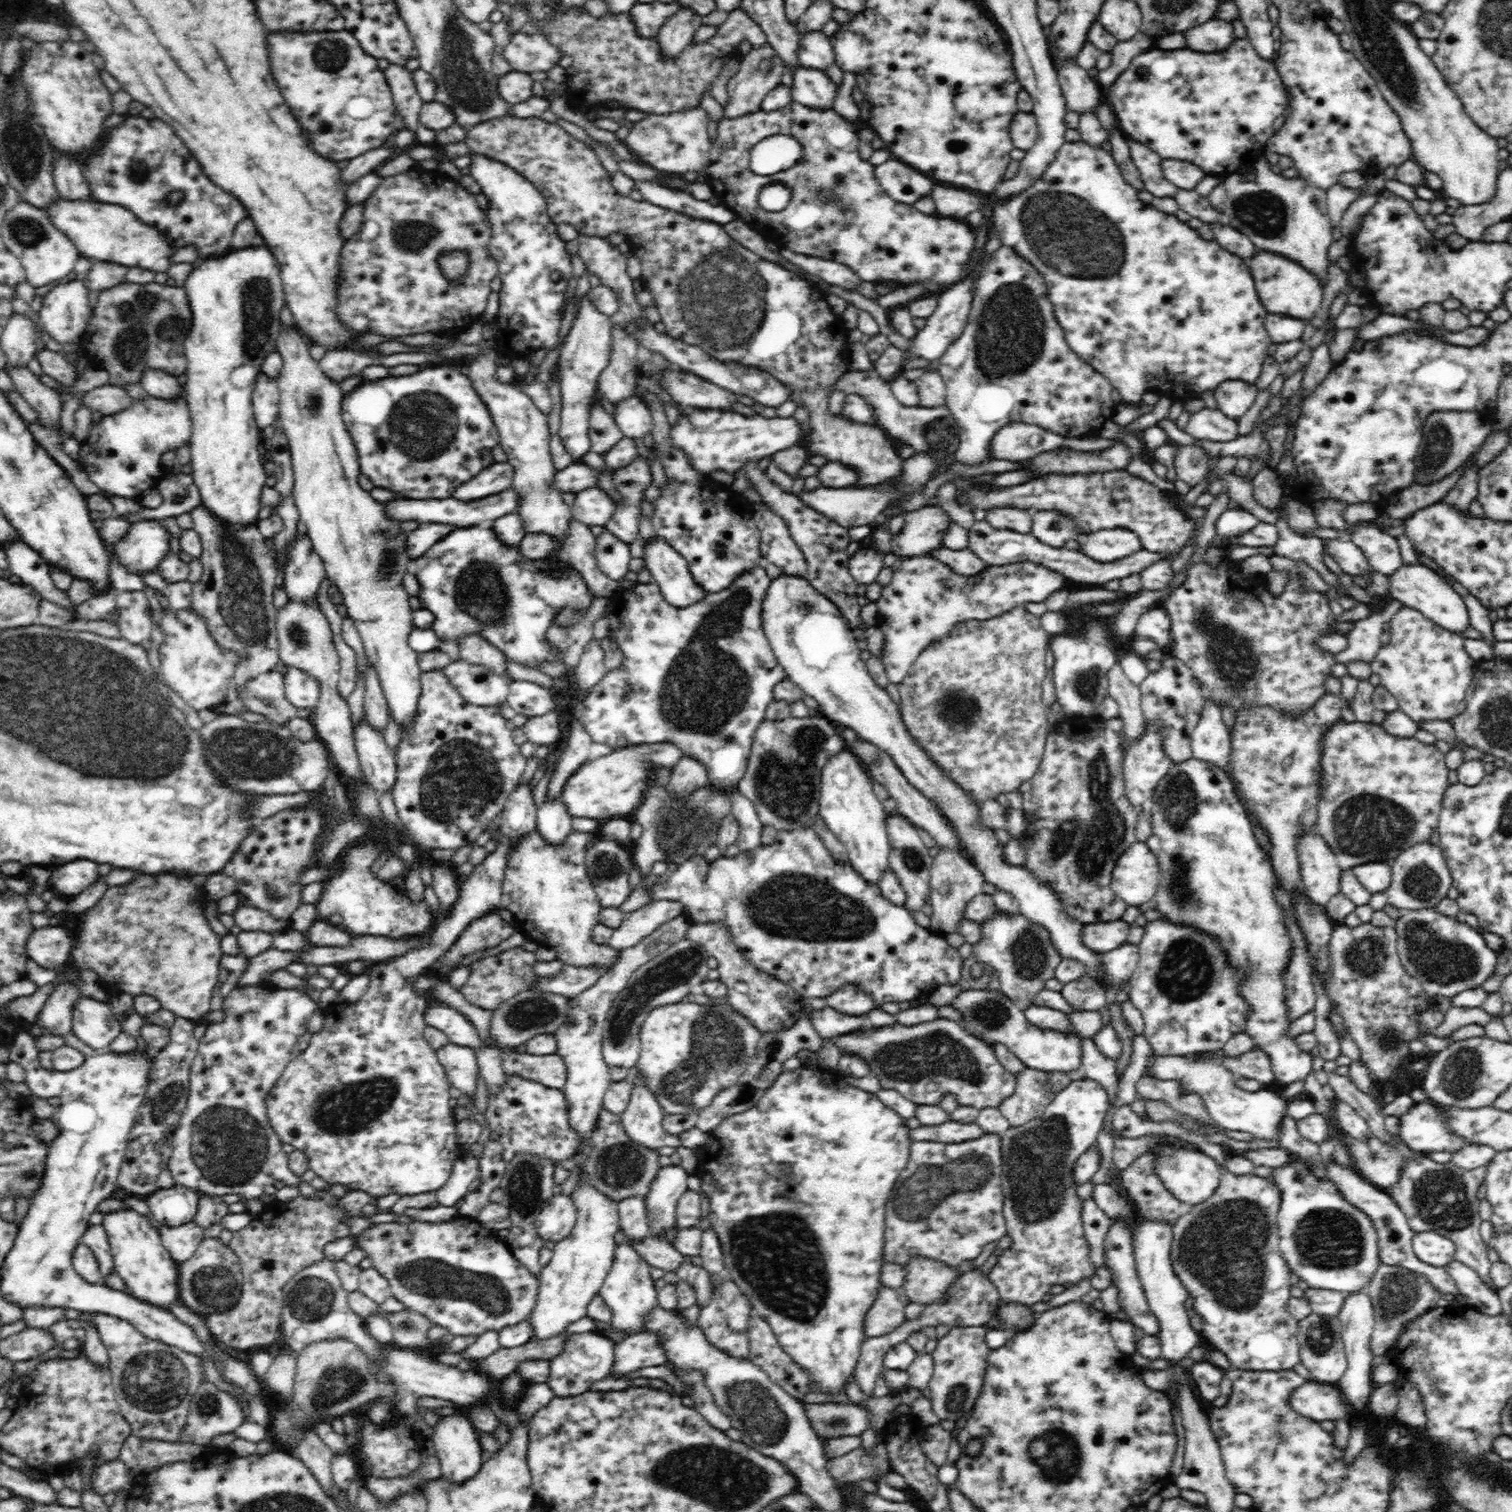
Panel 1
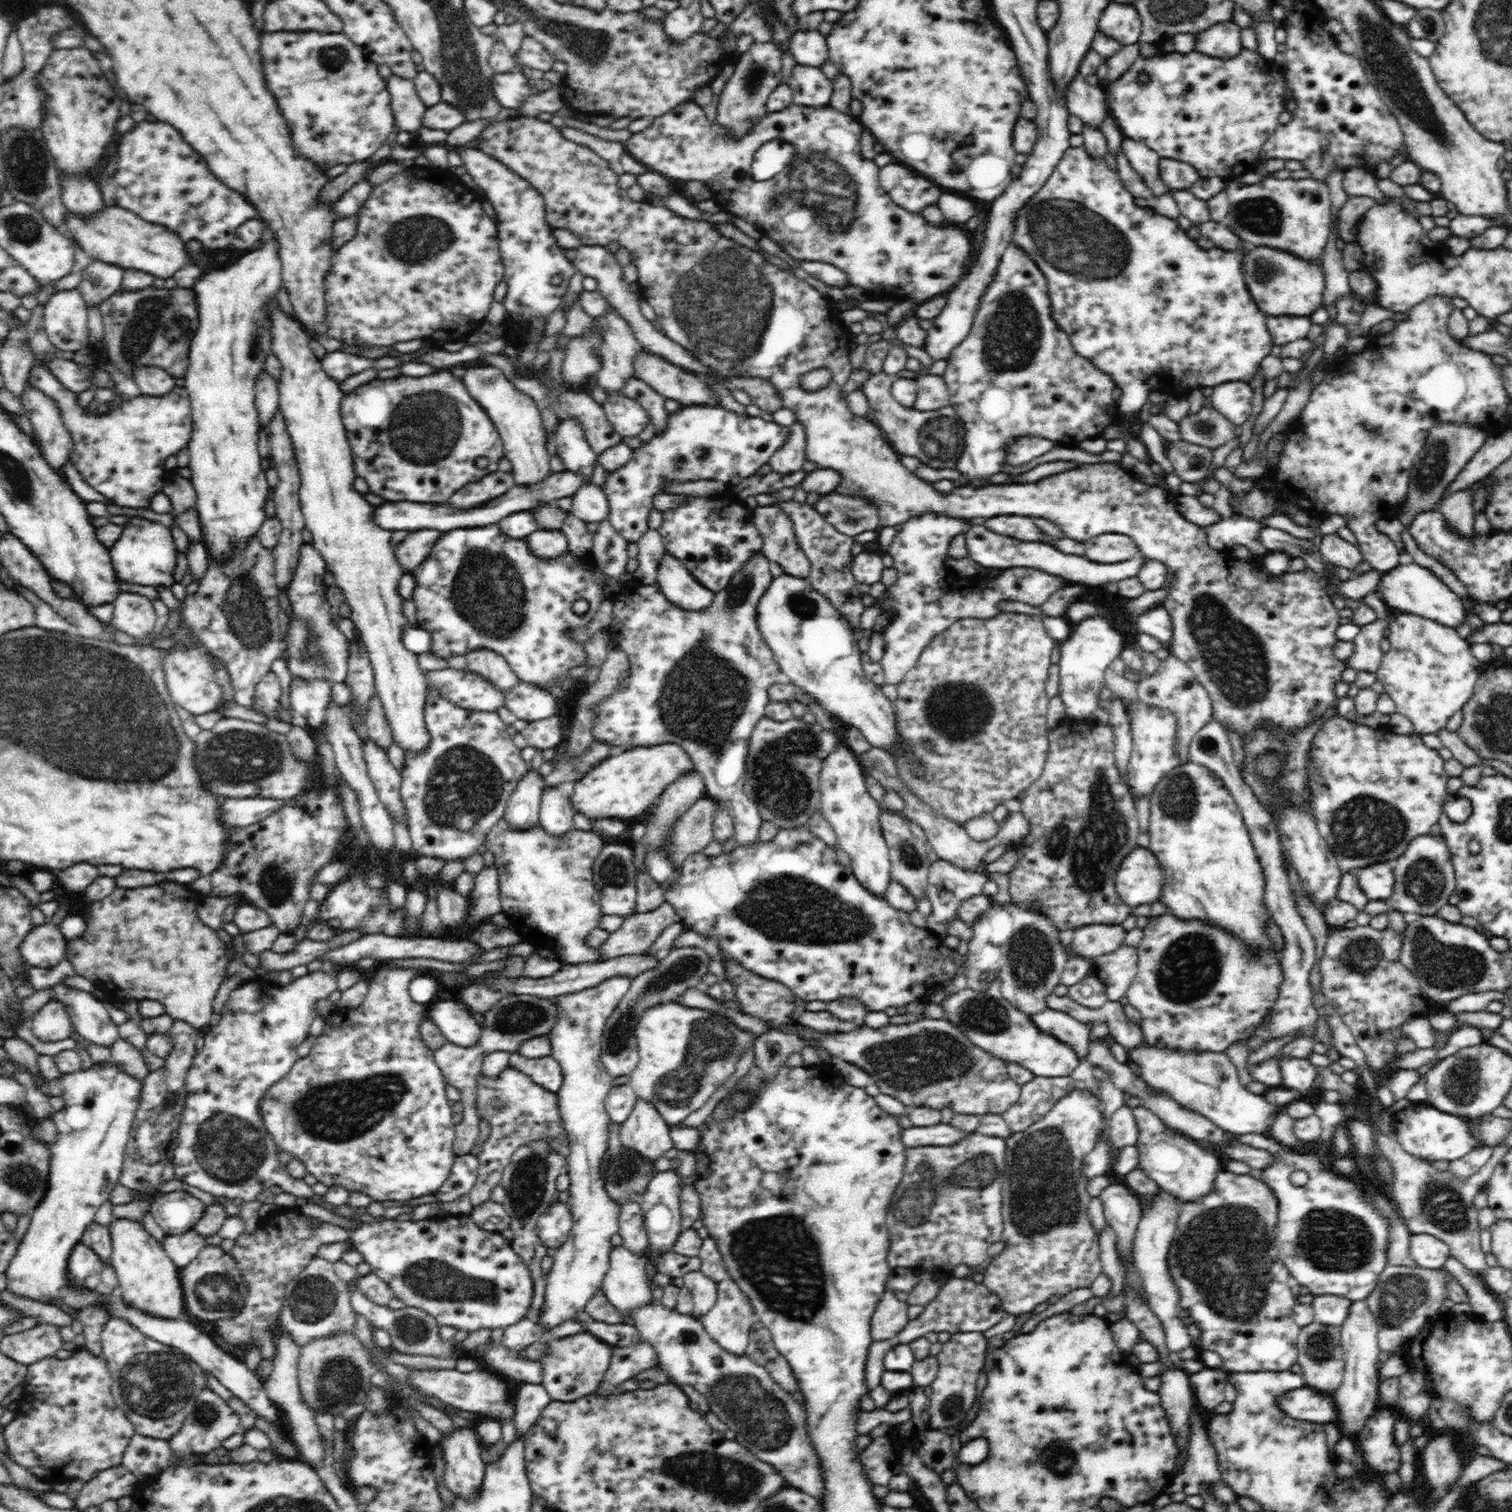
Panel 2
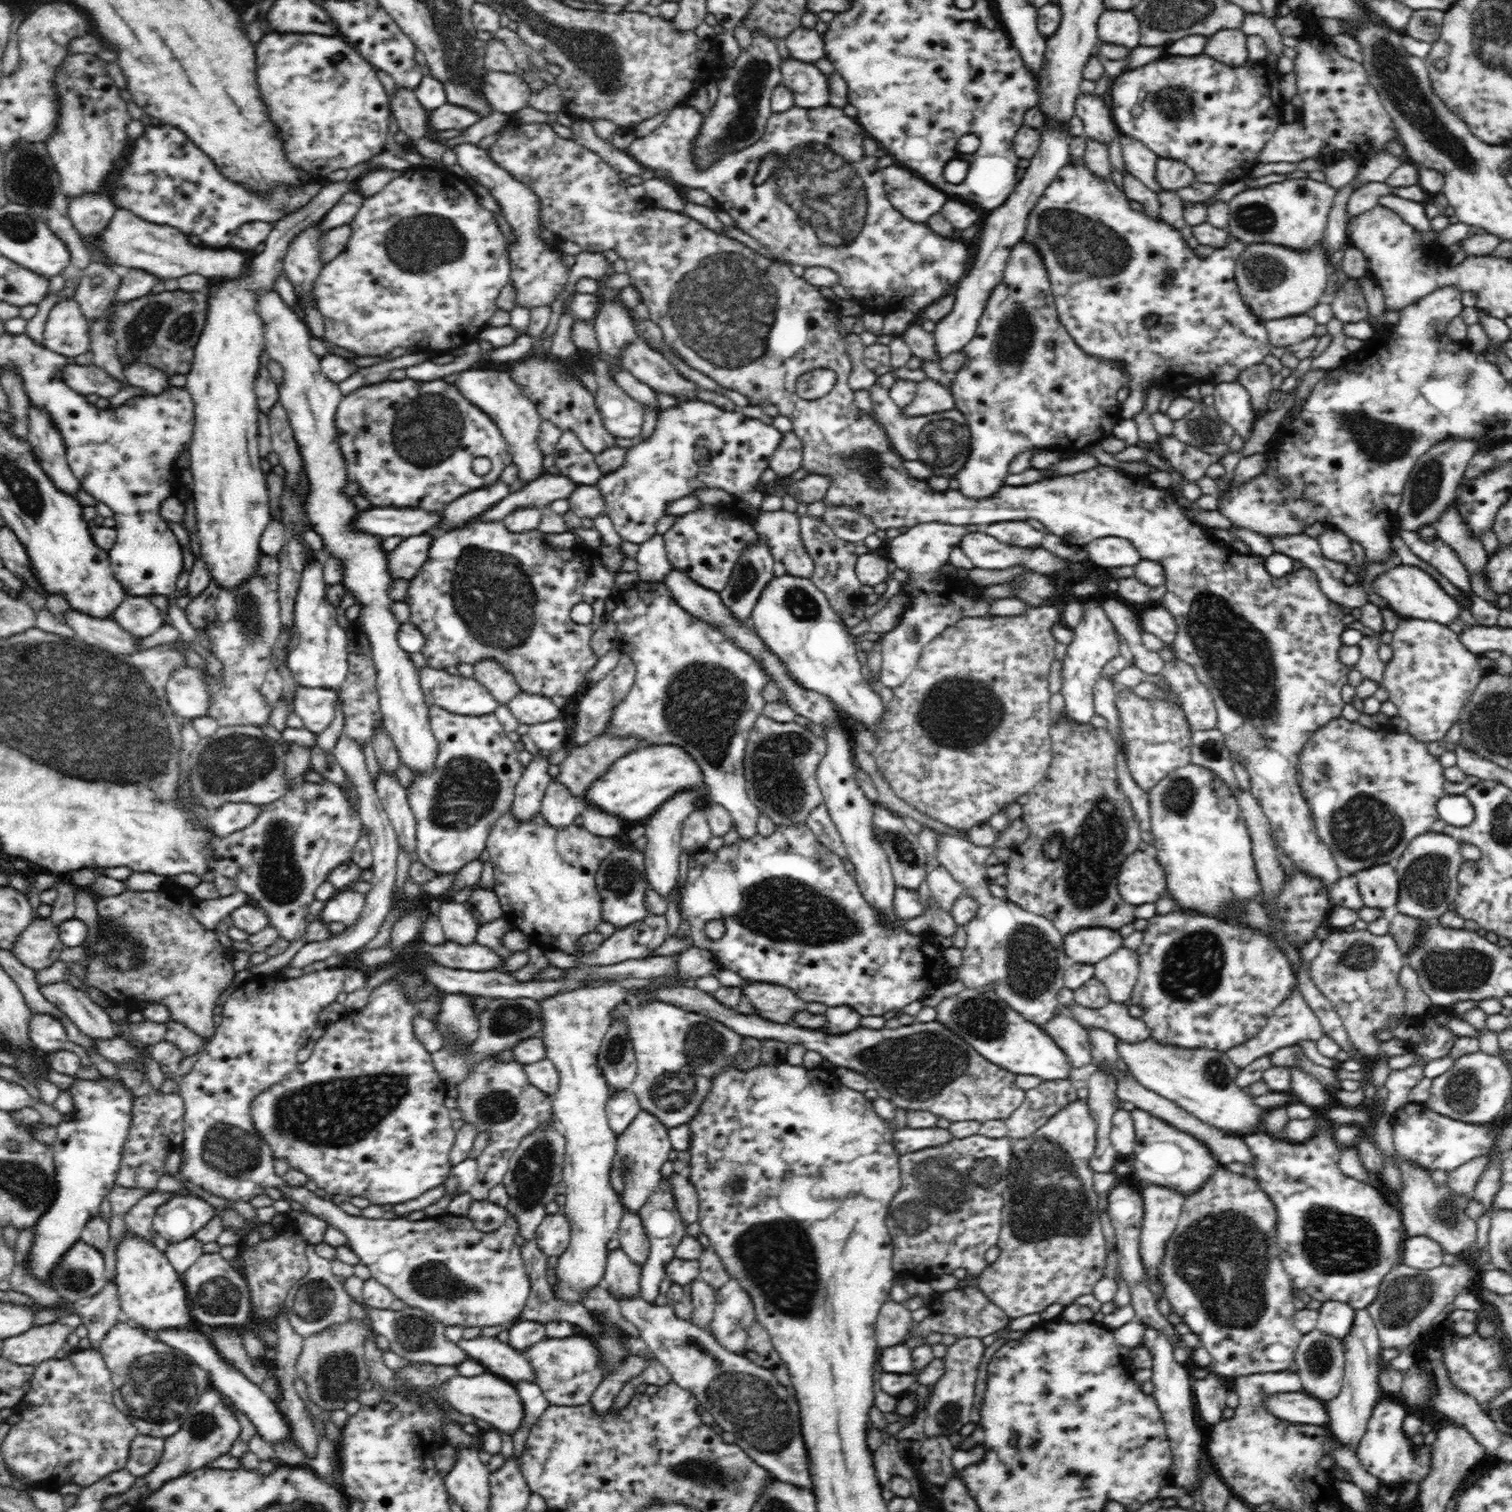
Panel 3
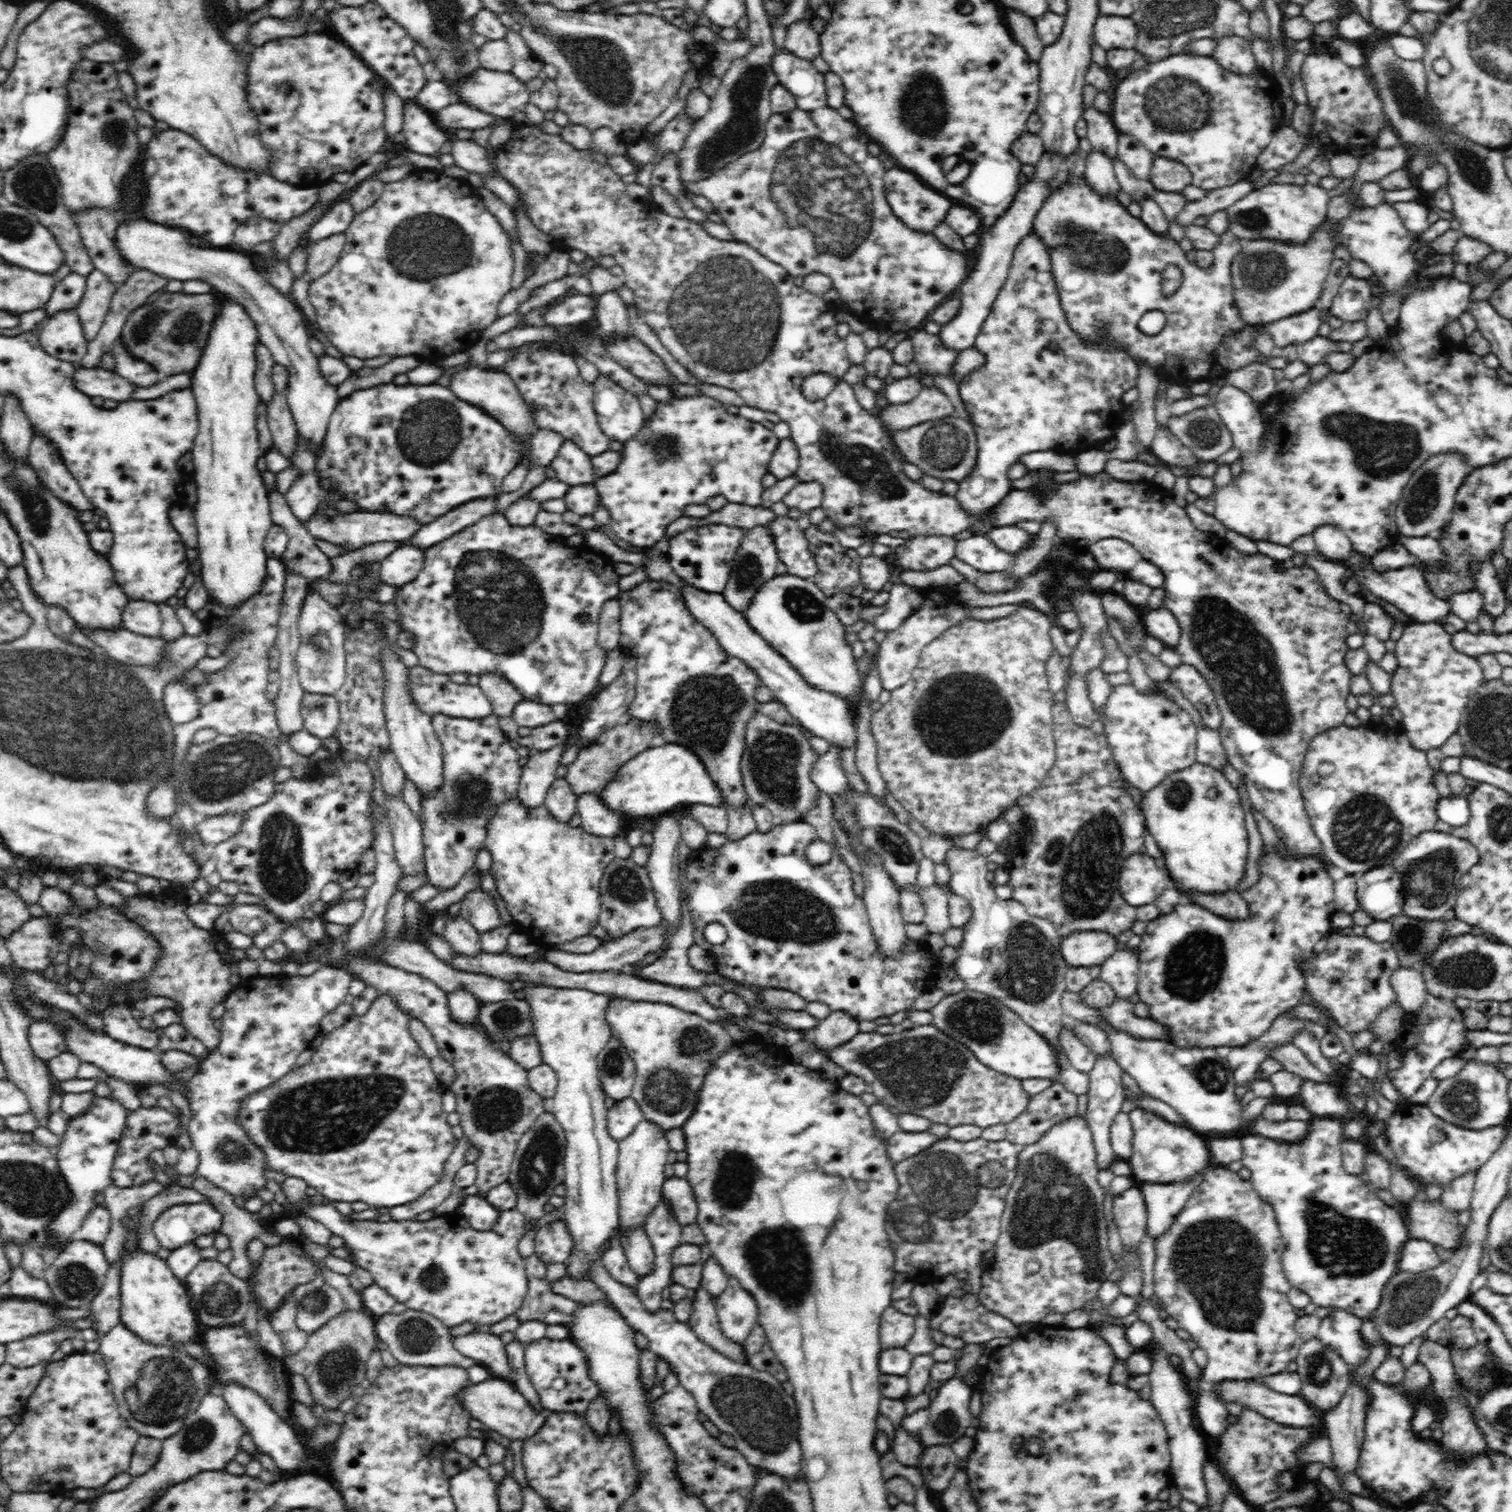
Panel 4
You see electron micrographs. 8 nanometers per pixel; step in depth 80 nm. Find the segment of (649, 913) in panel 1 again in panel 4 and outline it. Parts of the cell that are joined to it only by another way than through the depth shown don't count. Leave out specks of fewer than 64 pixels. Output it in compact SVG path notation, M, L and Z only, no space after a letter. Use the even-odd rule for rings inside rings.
M658 924L658 926L650 926L650 928L636 928L636 930L632 930L632 932L624 934L624 936L620 936L620 938L602 942L596 950L589 953L576 954L557 949L550 950L550 948L547 948L543 954L543 960L554 964L554 966L557 966L557 968L565 972L577 974L600 973L603 971L623 972L628 966L646 958L648 954L660 950L664 944L665 934L660 924Z

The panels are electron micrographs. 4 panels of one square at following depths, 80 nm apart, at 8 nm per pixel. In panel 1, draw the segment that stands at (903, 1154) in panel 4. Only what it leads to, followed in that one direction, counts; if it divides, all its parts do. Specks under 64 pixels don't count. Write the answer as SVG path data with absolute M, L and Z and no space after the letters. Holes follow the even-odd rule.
M948 1120L936 1126L924 1126L910 1129L909 1134L913 1140L919 1139L936 1139L938 1142L956 1143L966 1142L975 1138L980 1138L985 1132L980 1128L980 1125L962 1124Z

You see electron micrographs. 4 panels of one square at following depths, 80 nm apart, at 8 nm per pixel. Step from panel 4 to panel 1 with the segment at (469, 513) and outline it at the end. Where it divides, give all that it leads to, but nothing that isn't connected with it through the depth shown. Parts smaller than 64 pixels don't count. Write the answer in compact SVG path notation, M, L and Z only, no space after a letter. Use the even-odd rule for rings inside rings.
M493 461L490 466L486 466L474 478L458 486L459 488L454 492L453 498L472 500L499 494L512 488L514 473L514 468L509 461L507 463Z

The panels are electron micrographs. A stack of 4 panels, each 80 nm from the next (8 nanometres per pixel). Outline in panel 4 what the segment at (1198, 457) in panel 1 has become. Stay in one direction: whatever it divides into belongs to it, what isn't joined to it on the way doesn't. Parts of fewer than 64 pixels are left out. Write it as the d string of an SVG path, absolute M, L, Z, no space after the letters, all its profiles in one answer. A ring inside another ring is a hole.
M1157 425L1154 440L1148 450L1168 466L1189 467L1204 462L1164 425Z

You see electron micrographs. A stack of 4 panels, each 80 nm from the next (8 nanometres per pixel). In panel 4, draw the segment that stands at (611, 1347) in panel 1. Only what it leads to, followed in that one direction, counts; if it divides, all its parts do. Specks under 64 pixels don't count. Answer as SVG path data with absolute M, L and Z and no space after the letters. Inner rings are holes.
M549 1338L525 1344L525 1369L540 1397L541 1408L550 1412L573 1412L585 1415L590 1402L599 1394L597 1384L589 1379L585 1354L570 1338L556 1341Z

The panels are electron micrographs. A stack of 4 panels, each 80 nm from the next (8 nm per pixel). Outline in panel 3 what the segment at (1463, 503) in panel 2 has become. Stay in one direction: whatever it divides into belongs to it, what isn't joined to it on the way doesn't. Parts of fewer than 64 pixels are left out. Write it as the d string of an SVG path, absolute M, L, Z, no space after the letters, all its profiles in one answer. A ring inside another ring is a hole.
M1456 502L1448 504L1446 512L1436 522L1437 534L1442 542L1450 545L1450 548L1458 555L1460 562L1467 567L1470 574L1471 591L1476 596L1481 596L1492 606L1498 607L1498 597L1487 590L1481 578L1481 567L1485 563L1486 552L1478 538L1474 538L1468 530L1462 515L1456 508Z

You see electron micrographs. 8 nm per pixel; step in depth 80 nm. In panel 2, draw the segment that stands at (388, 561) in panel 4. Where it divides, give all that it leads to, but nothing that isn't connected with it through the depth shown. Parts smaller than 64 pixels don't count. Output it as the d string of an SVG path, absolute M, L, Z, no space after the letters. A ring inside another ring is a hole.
M416 530L410 532L398 545L396 550L397 561L401 563L402 570L412 572L422 564L434 543L444 534L440 530Z

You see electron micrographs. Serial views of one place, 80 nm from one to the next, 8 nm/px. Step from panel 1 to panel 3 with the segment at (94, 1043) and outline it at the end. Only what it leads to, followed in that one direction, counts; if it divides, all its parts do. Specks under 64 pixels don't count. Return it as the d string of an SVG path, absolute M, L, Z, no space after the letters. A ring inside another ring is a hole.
M64 981L40 985L39 989L52 1004L70 1017L78 1029L93 1040L106 1042L117 1036L106 1008L94 1003L88 993Z

